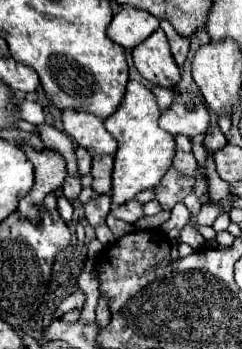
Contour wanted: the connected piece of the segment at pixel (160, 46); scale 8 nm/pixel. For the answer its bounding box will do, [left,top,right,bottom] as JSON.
[132,28,180,88]

